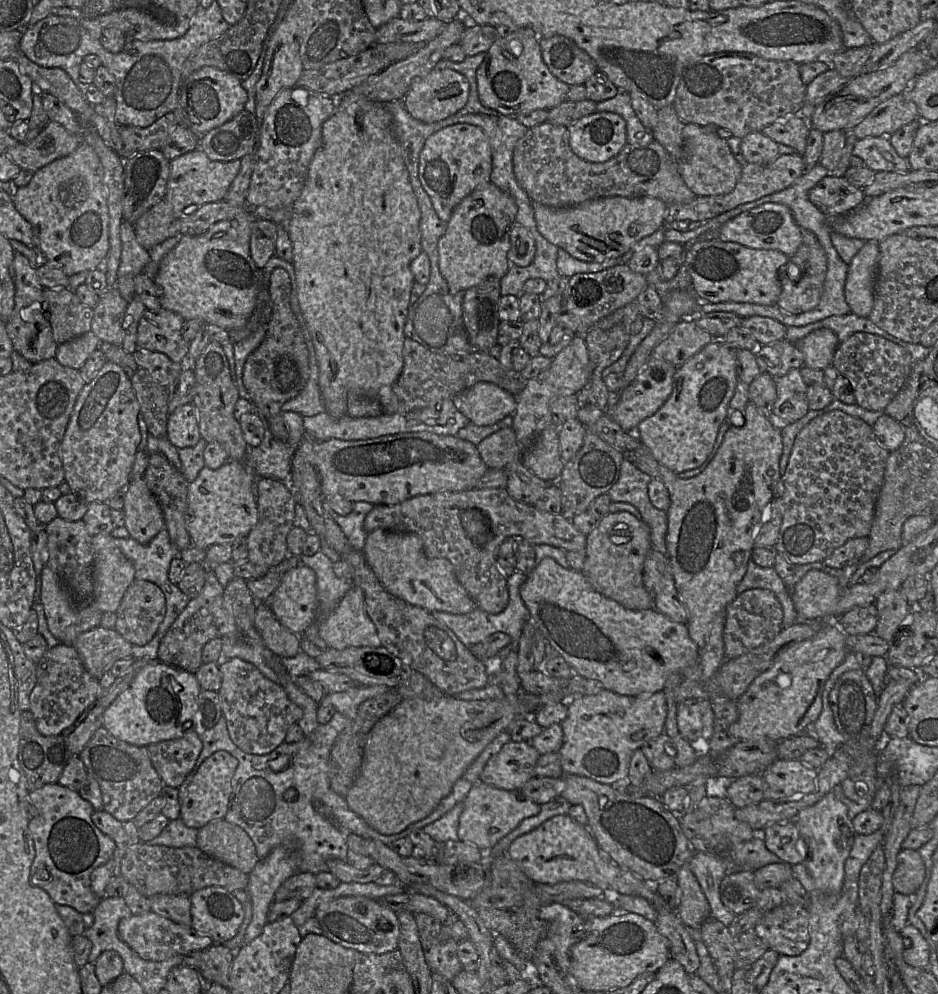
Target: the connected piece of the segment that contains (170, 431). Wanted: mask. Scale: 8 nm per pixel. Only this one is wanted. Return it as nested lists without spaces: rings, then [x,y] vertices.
[[[185,404],[168,415],[166,437],[177,449],[195,446],[201,439],[193,404]]]

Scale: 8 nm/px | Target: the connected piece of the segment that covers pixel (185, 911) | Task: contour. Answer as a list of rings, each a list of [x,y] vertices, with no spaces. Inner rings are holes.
[[[159,894],[148,897],[151,912],[165,917],[174,923],[191,927],[191,900],[189,895]]]

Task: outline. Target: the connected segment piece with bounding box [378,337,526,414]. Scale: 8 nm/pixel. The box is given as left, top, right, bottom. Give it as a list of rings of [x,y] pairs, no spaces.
[[[406,337],[403,343],[402,372],[391,387],[381,388],[378,401],[384,414],[405,414],[436,406],[448,398],[452,399],[480,381],[494,383],[517,396],[526,380],[518,372],[503,367],[497,358],[496,350],[494,354],[474,350],[464,355],[452,356],[431,352],[418,342]]]

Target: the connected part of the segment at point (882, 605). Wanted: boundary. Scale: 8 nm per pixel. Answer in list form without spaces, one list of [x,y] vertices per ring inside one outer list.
[[[900,589],[883,592],[874,604],[878,611],[878,622],[874,633],[892,643],[901,633],[913,606],[906,600]]]

